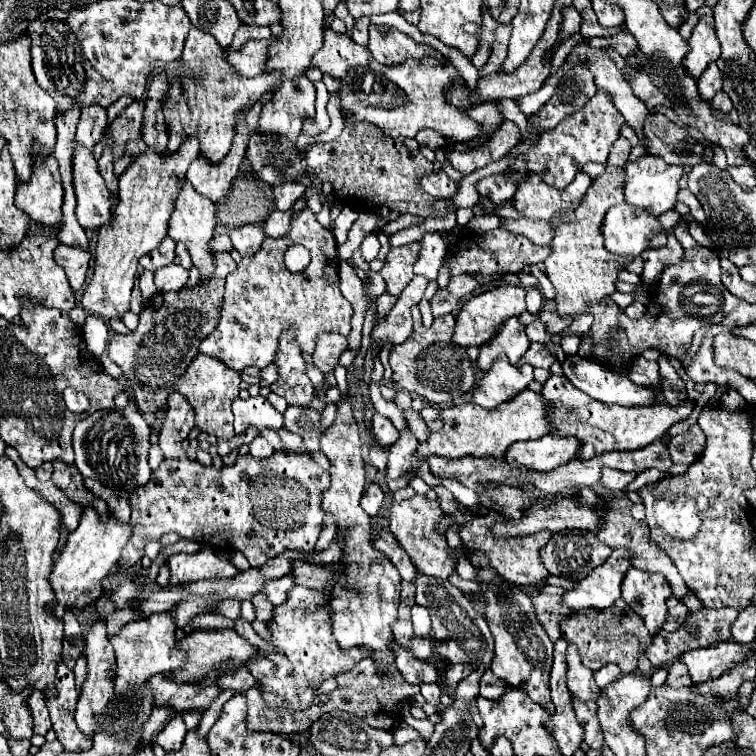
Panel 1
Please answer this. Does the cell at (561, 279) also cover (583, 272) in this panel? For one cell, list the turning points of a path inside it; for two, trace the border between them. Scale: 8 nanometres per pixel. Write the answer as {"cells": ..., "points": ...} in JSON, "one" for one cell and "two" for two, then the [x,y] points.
{"cells":"one","points":[[571,272]]}

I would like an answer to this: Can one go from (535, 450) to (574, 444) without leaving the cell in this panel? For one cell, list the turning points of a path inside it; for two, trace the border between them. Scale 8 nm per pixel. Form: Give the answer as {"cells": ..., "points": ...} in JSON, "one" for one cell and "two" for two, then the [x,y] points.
{"cells":"one","points":[[555,445]]}

